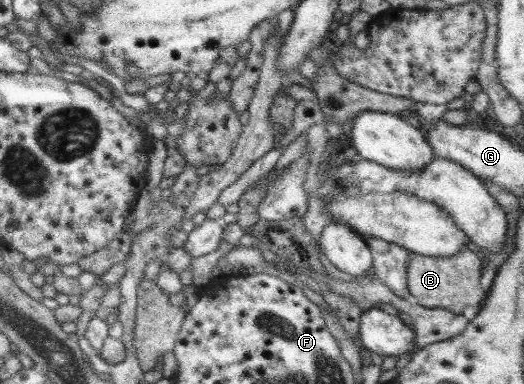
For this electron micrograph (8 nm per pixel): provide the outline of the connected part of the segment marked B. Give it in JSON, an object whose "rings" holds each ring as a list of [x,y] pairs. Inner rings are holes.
{"rings":[[[474,247],[465,248],[448,258],[410,253],[407,287],[413,300],[426,308],[446,309],[454,314],[462,314],[468,306],[479,306],[486,295],[480,285],[484,265],[485,261]]]}

